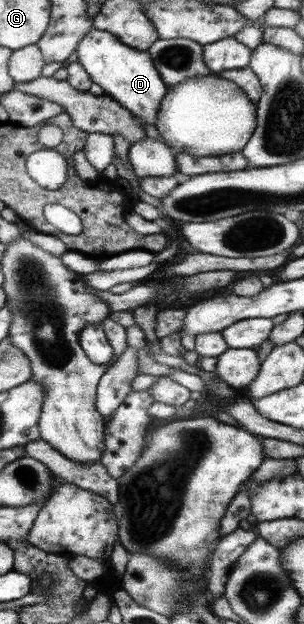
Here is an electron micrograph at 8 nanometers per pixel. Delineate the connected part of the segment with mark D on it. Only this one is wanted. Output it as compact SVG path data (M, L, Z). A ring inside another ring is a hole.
M92 26L78 43L76 52L77 61L88 72L92 82L103 88L104 94L130 111L137 120L156 126L158 109L168 91L168 85L164 84L148 51L139 51L126 46L114 34Z

